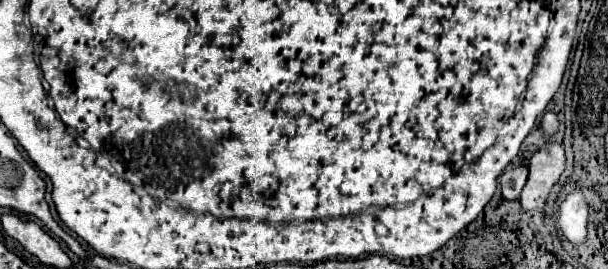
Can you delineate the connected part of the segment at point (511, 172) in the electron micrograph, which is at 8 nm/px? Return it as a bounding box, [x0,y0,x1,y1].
[501,166,527,200]

